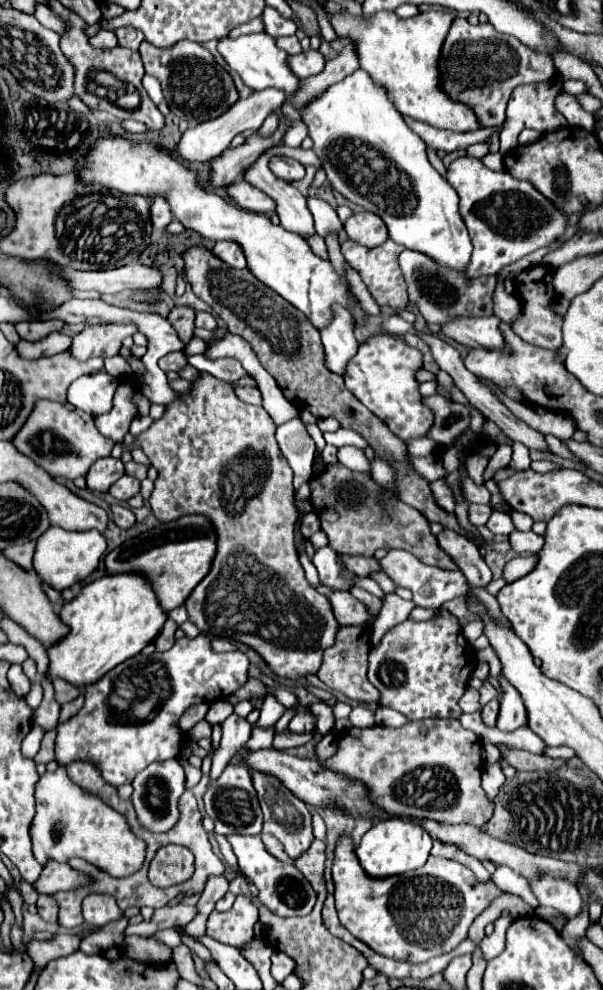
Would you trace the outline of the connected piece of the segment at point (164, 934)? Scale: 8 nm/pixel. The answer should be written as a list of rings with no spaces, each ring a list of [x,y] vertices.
[[[168,928],[168,930],[160,930],[160,932],[156,934],[156,938],[158,938],[164,946],[170,946],[170,948],[174,948],[174,946],[182,944],[182,942],[180,942],[178,932],[176,932],[176,930],[172,930],[172,928]]]

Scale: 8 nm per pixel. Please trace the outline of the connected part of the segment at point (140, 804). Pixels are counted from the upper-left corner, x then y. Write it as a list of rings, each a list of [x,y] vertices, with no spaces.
[[[164,760],[164,762],[154,762],[152,766],[148,766],[146,770],[142,770],[134,782],[132,782],[132,804],[138,816],[138,822],[142,824],[142,828],[152,830],[154,834],[162,834],[164,830],[172,830],[172,826],[176,826],[178,818],[180,818],[180,810],[178,810],[178,798],[182,796],[182,792],[186,790],[186,776],[184,776],[184,768],[178,764],[178,760]]]

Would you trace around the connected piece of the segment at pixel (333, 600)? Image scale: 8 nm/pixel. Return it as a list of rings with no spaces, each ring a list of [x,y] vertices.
[[[332,592],[328,598],[340,626],[364,626],[372,622],[372,614],[368,614],[368,608],[350,592]]]

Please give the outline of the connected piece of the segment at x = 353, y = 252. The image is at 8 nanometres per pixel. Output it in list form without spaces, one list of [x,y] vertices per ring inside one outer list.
[[[386,240],[384,244],[376,246],[376,248],[366,248],[358,242],[344,242],[342,244],[342,254],[346,258],[346,262],[350,266],[356,268],[356,272],[362,276],[364,284],[368,286],[368,290],[372,292],[374,300],[380,306],[390,306],[390,308],[404,308],[408,304],[408,296],[406,296],[406,284],[400,272],[400,264],[398,264],[398,256],[404,248],[392,240]]]

